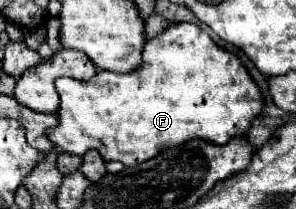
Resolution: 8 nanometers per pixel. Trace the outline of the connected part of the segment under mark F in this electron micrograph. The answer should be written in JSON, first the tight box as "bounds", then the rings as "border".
{"bounds":[47,22,263,166],"border":[[[177,22],[161,30],[143,46],[143,66],[131,74],[97,72],[87,82],[61,76],[55,80],[59,94],[59,124],[47,130],[49,140],[69,154],[83,156],[87,150],[97,150],[103,160],[119,160],[125,166],[141,164],[157,156],[163,148],[179,146],[193,138],[203,138],[213,144],[225,144],[233,136],[247,134],[251,118],[261,114],[263,102],[257,84],[241,66],[241,60],[219,48],[197,24]]]}

